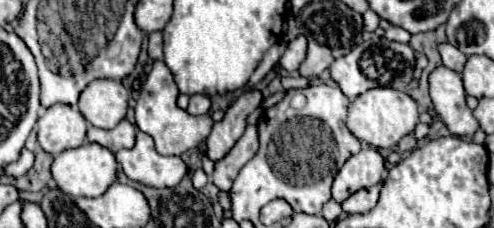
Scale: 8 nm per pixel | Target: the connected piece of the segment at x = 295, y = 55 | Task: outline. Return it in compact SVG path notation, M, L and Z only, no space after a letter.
M299 35L297 39L293 39L293 41L287 45L287 49L285 49L279 65L281 65L285 71L295 71L295 69L303 63L305 55L307 55L307 39L305 39L303 35Z

